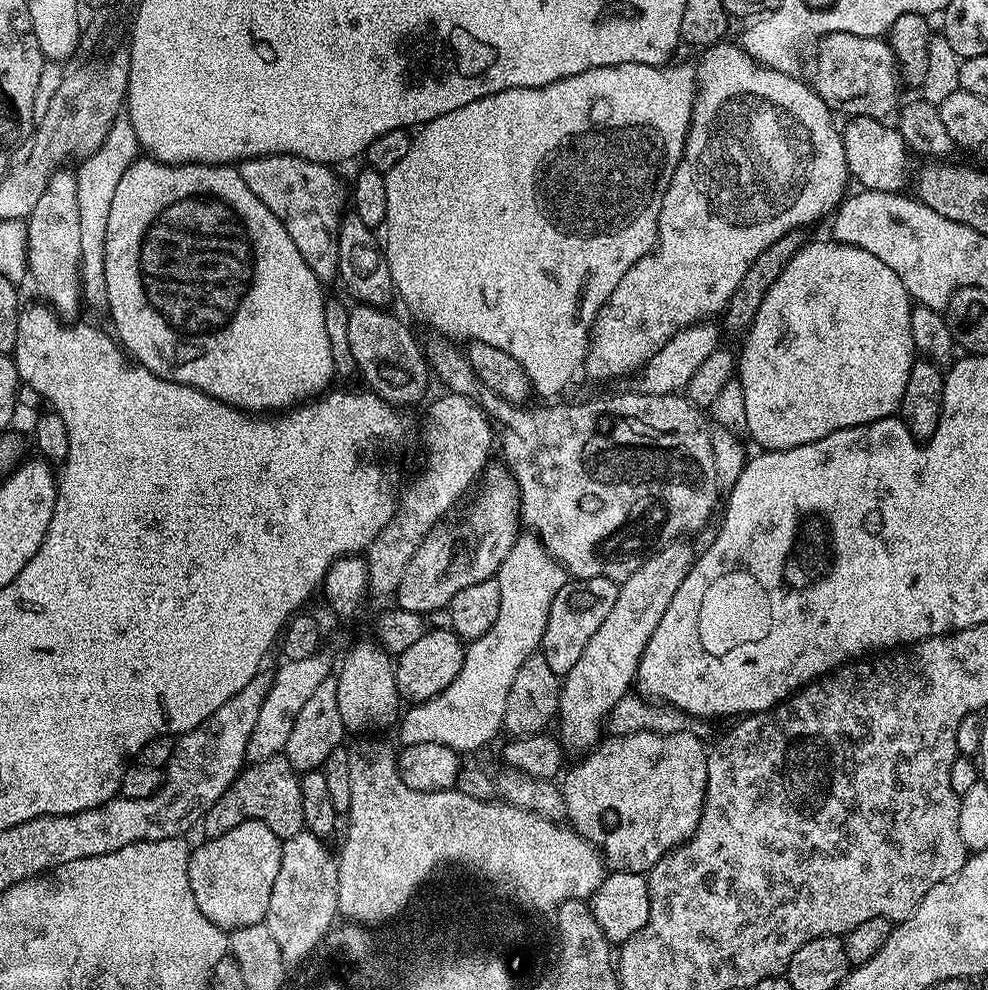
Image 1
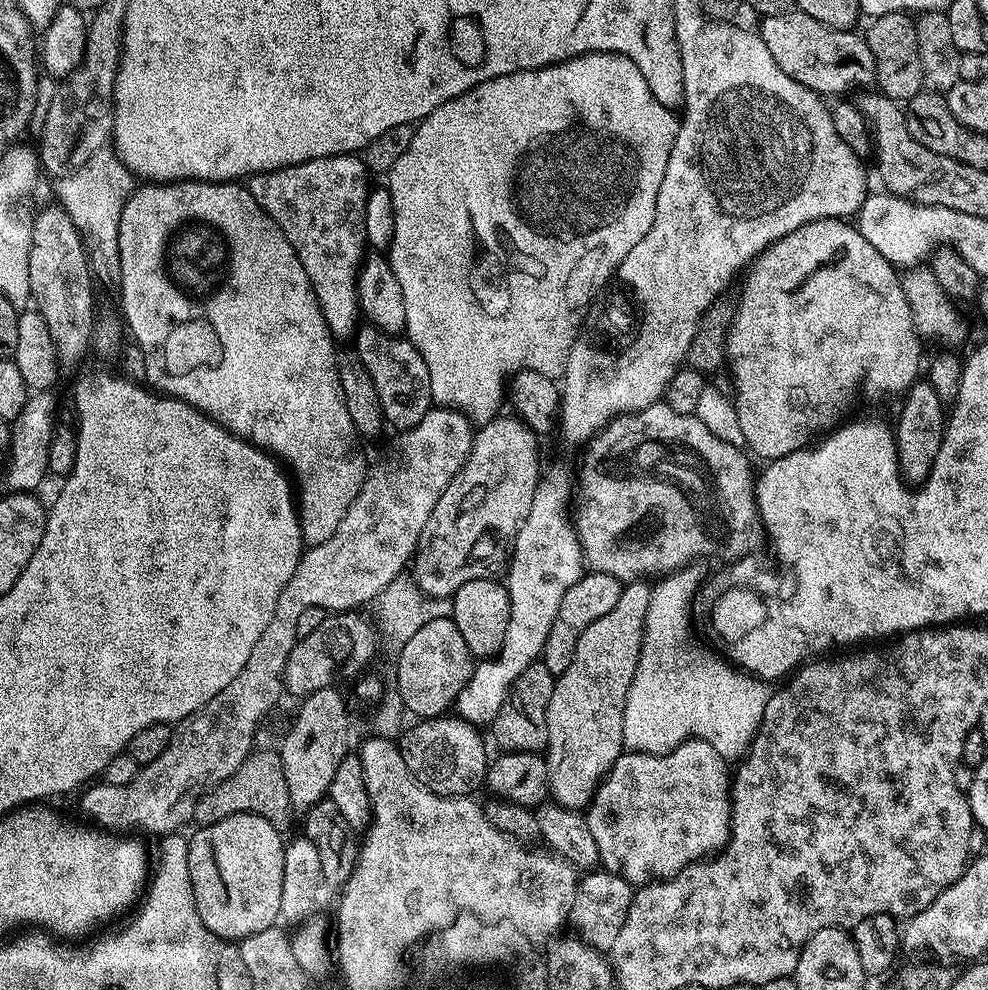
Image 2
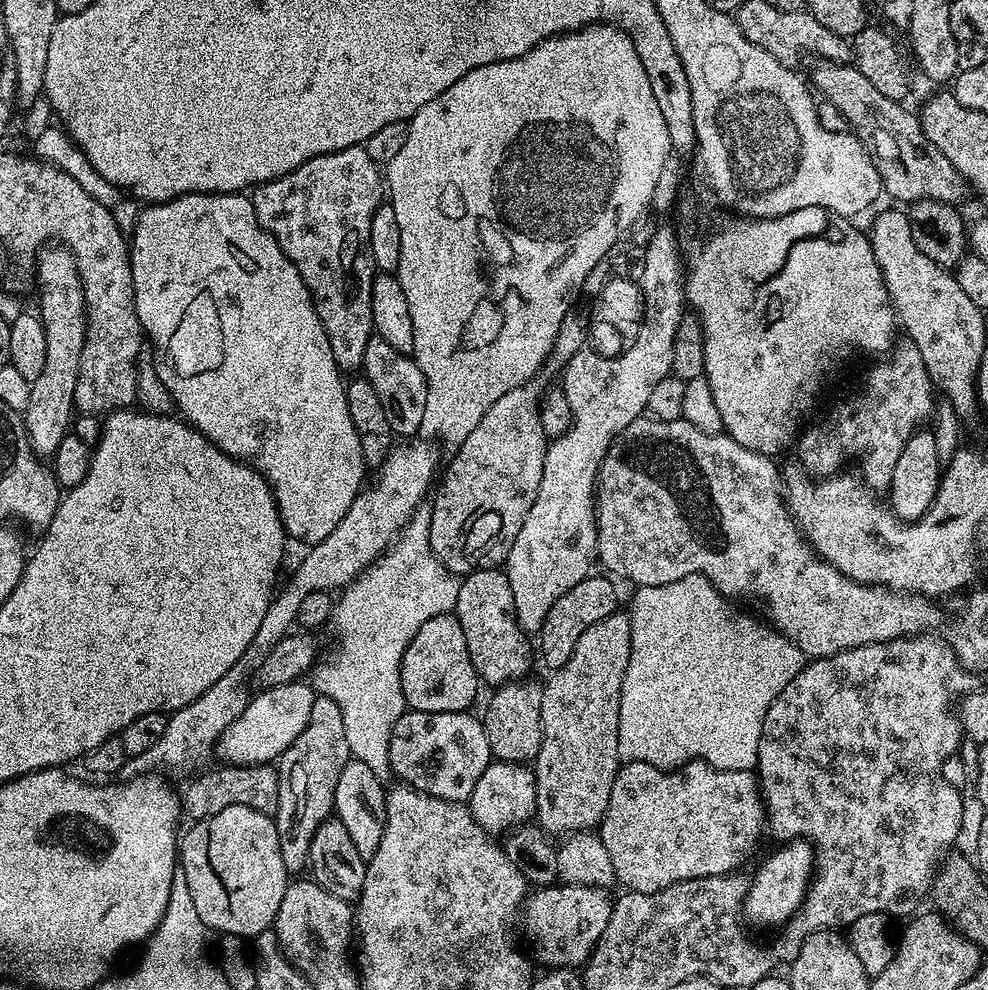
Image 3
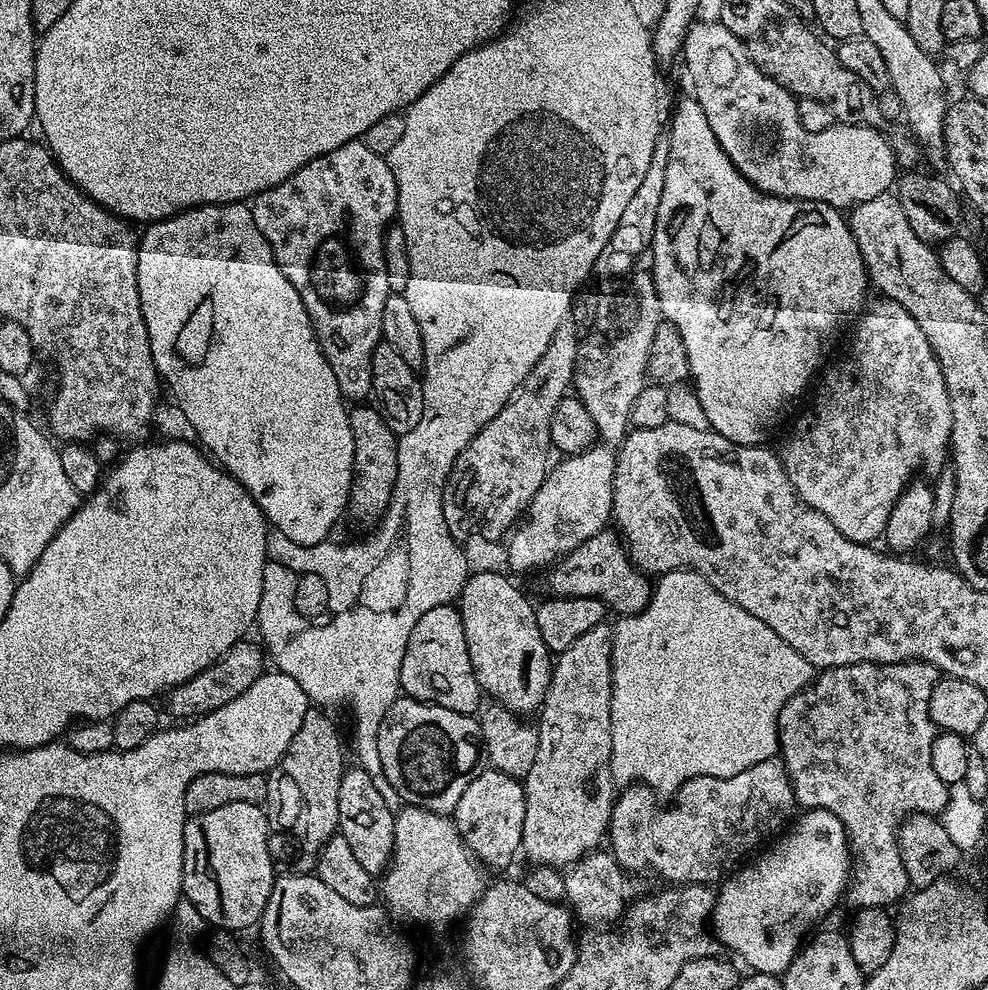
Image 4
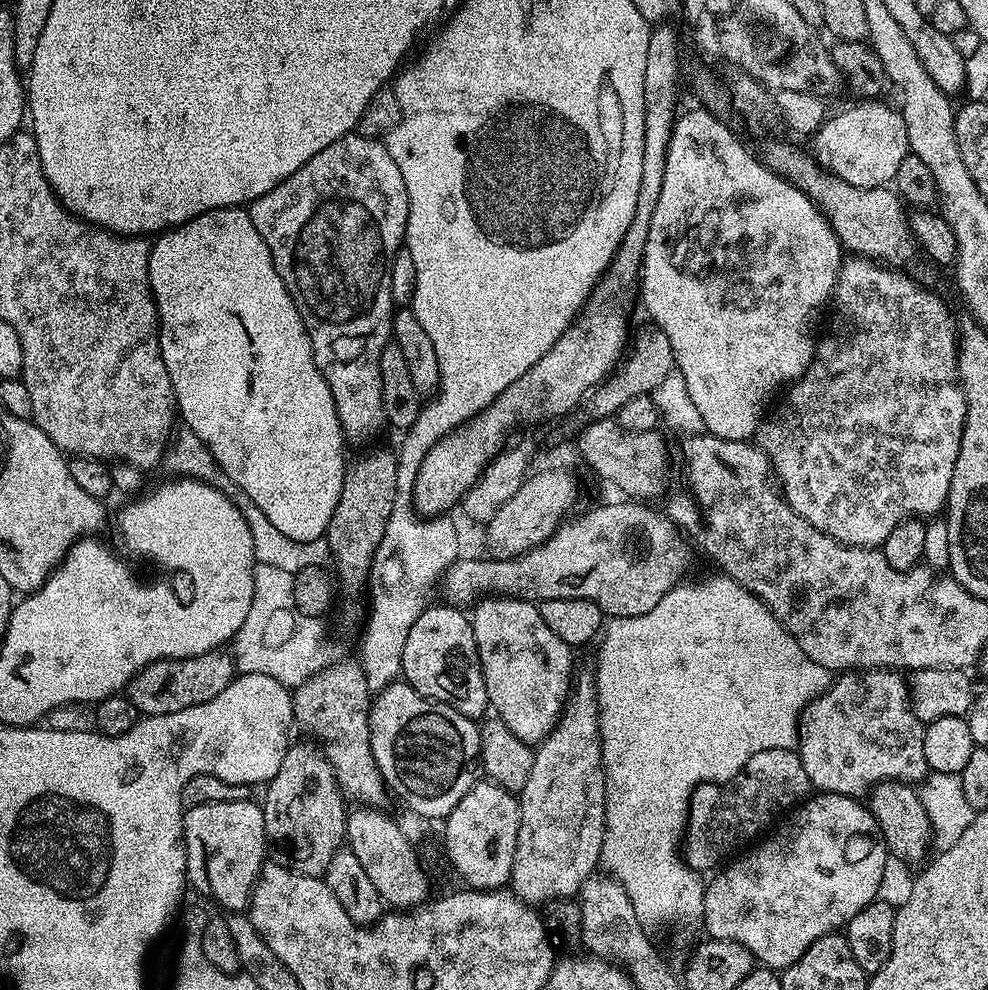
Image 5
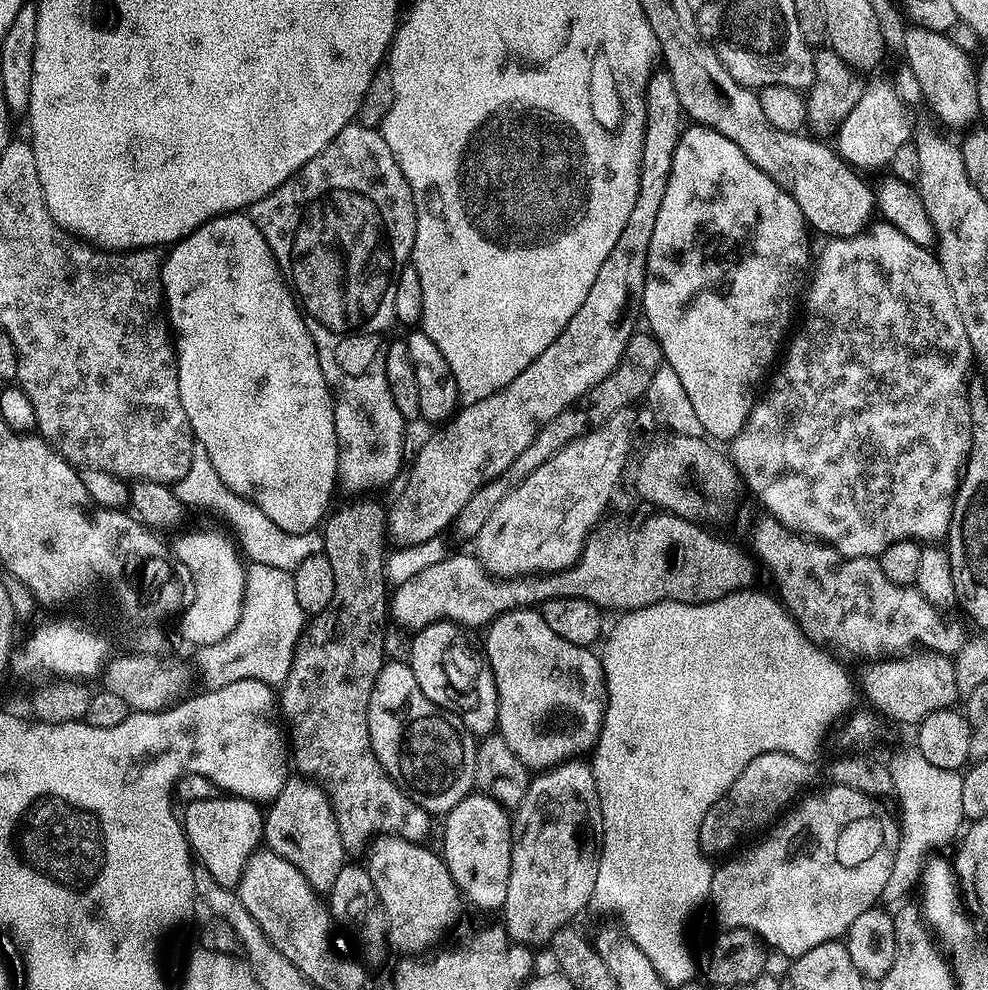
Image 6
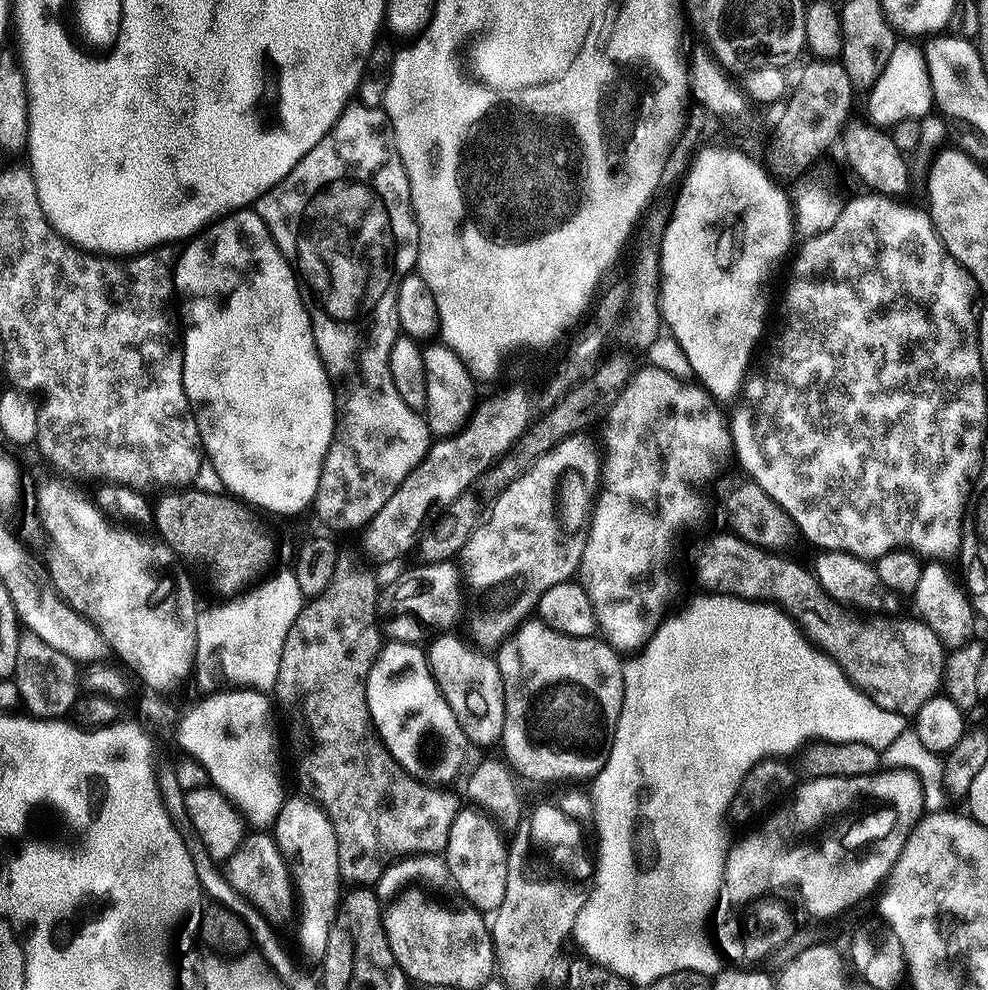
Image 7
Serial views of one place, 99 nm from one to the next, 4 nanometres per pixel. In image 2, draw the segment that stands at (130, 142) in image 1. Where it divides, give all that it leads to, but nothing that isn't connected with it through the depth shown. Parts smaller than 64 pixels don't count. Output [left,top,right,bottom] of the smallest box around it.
[55,150,134,270]

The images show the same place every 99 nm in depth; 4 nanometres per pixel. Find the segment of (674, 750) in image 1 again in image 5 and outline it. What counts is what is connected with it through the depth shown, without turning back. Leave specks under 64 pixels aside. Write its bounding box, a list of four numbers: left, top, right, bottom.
[682,748,809,874]

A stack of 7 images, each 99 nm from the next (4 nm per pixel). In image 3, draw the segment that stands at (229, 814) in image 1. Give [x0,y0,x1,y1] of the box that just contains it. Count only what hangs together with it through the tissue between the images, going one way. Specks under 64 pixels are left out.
[180,764,278,821]

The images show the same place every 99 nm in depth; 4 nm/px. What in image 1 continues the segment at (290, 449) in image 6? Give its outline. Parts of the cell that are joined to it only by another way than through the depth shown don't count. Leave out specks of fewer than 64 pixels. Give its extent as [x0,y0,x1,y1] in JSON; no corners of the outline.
[106,158,336,414]

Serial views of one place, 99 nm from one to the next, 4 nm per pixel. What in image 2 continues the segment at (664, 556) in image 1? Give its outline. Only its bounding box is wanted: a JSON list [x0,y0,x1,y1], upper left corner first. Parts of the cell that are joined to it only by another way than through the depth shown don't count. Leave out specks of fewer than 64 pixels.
[546,579,651,810]

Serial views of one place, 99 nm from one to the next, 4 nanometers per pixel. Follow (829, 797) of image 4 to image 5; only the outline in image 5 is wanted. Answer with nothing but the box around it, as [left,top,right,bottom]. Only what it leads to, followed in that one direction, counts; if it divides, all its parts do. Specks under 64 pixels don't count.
[798,670,930,798]

